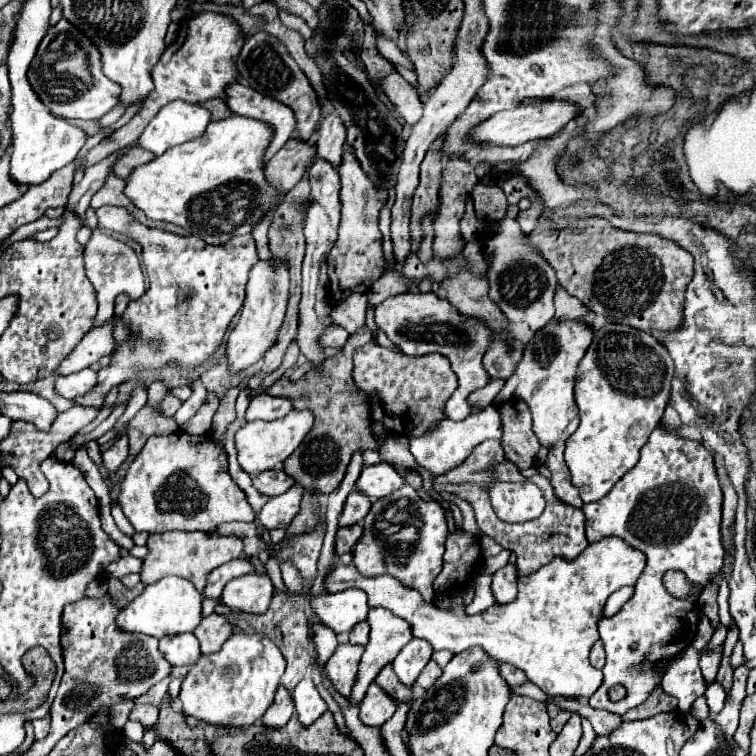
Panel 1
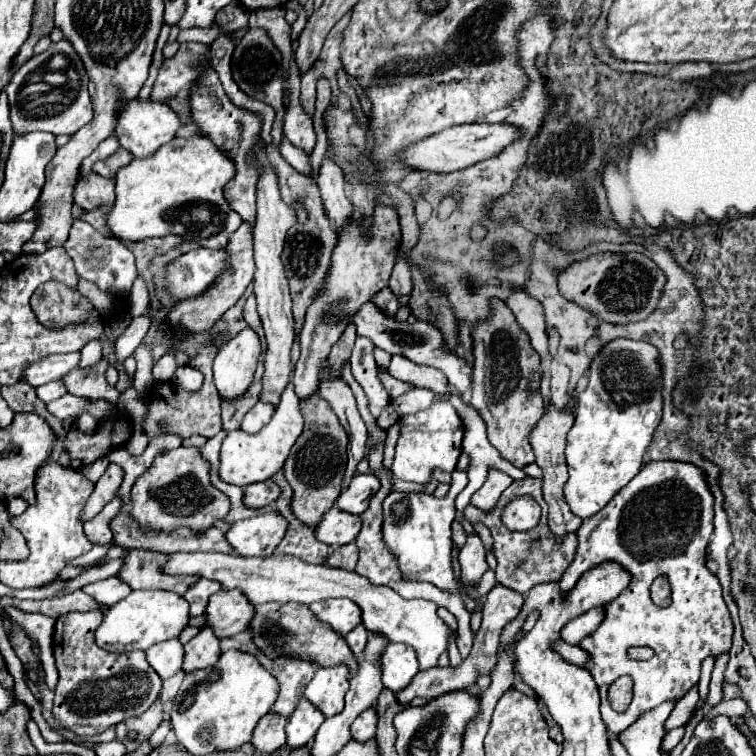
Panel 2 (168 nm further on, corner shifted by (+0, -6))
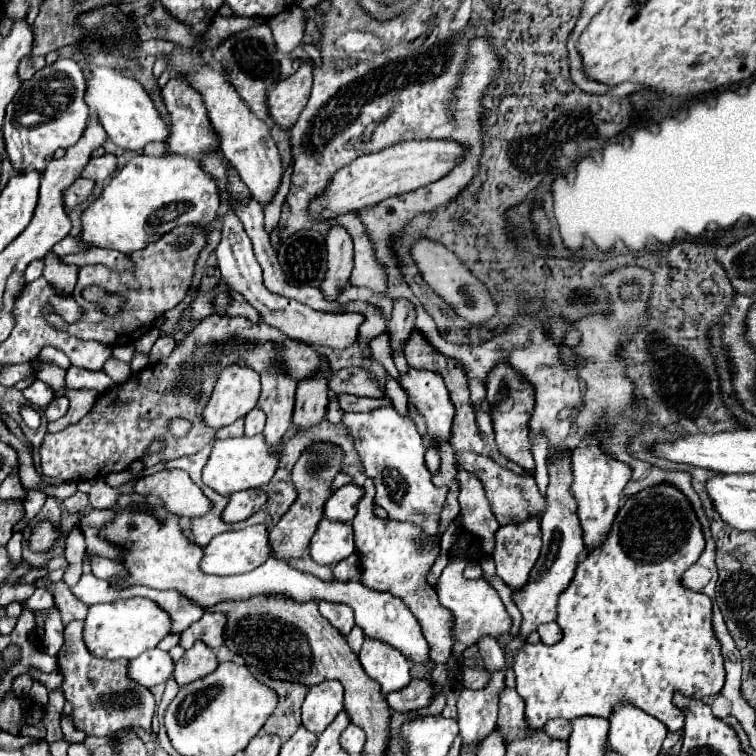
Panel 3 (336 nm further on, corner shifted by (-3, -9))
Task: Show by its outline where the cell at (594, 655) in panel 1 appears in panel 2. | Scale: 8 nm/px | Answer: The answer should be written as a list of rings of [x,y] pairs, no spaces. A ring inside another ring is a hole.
[[[559,642],[555,648],[557,648],[557,652],[565,654],[565,658],[567,658],[569,662],[573,662],[573,664],[585,666],[585,664],[589,664],[589,660],[591,660],[589,652],[583,650],[581,646],[569,646],[567,642]]]

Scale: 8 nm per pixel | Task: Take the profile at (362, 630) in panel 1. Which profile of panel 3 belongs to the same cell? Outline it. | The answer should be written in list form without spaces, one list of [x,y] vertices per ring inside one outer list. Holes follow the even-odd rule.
[[[354,627],[350,633],[348,633],[348,645],[350,645],[350,649],[356,653],[356,651],[360,651],[360,647],[362,647],[362,643],[364,643],[364,633],[360,631],[360,627]]]

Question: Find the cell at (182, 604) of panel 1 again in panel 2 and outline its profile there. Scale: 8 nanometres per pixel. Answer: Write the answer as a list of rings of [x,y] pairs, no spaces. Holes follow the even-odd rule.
[[[151,590],[151,592],[131,592],[121,602],[113,604],[105,612],[105,620],[95,632],[97,644],[109,652],[131,652],[131,650],[147,650],[159,642],[179,638],[181,632],[189,624],[189,602],[165,590]]]

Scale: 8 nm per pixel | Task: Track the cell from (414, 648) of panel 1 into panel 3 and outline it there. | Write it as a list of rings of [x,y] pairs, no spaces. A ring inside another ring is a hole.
[[[366,639],[358,659],[364,673],[380,683],[384,695],[406,687],[410,681],[410,661],[402,655],[402,651],[384,641]]]

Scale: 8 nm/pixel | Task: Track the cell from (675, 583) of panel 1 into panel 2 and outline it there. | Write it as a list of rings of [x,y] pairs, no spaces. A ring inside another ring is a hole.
[[[659,576],[653,580],[651,598],[657,606],[669,606],[671,604],[671,586],[669,586],[669,580],[665,576]]]

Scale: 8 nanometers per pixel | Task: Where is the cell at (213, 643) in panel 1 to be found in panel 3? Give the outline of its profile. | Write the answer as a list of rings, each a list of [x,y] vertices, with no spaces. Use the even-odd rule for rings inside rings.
[[[194,643],[194,647],[188,649],[182,655],[182,659],[176,663],[172,677],[180,687],[184,687],[200,677],[210,675],[212,671],[216,671],[216,667],[218,667],[218,661],[214,651],[204,647],[202,643]]]

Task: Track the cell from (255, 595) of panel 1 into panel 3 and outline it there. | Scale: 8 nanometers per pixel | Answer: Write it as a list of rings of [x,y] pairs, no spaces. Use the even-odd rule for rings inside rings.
[[[208,611],[200,621],[180,633],[180,647],[190,649],[194,641],[202,641],[210,649],[218,649],[224,643],[224,613]]]

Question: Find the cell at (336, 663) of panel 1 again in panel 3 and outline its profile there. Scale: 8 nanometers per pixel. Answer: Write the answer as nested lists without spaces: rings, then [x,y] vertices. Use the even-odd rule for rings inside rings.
[[[322,681],[308,689],[302,703],[302,725],[320,735],[342,711],[342,687],[336,681]]]

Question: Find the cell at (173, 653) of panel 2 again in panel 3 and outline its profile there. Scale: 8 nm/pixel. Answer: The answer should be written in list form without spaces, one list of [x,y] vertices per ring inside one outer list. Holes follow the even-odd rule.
[[[156,647],[152,651],[144,651],[144,655],[138,655],[136,659],[130,659],[126,675],[142,687],[154,687],[158,683],[166,683],[172,677],[172,671],[174,665],[170,655]]]

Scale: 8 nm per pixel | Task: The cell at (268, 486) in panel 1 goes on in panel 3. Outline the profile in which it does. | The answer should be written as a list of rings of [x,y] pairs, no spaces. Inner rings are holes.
[[[246,489],[246,491],[232,493],[226,509],[222,511],[222,519],[226,523],[244,521],[256,511],[260,511],[266,505],[266,501],[268,501],[268,493],[262,489]]]

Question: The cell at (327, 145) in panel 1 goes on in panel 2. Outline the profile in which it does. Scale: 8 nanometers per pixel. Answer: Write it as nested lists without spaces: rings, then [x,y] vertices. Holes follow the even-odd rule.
[[[323,158],[323,164],[319,168],[319,176],[317,176],[317,184],[321,190],[321,198],[323,198],[323,206],[325,212],[329,216],[329,220],[333,220],[333,226],[339,230],[353,214],[353,204],[347,200],[345,192],[343,192],[343,170],[329,158]]]

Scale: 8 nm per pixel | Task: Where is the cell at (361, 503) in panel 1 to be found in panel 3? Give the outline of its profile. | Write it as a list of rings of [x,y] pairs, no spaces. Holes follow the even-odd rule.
[[[322,519],[308,545],[312,561],[318,565],[334,565],[354,553],[352,525],[342,521]]]

